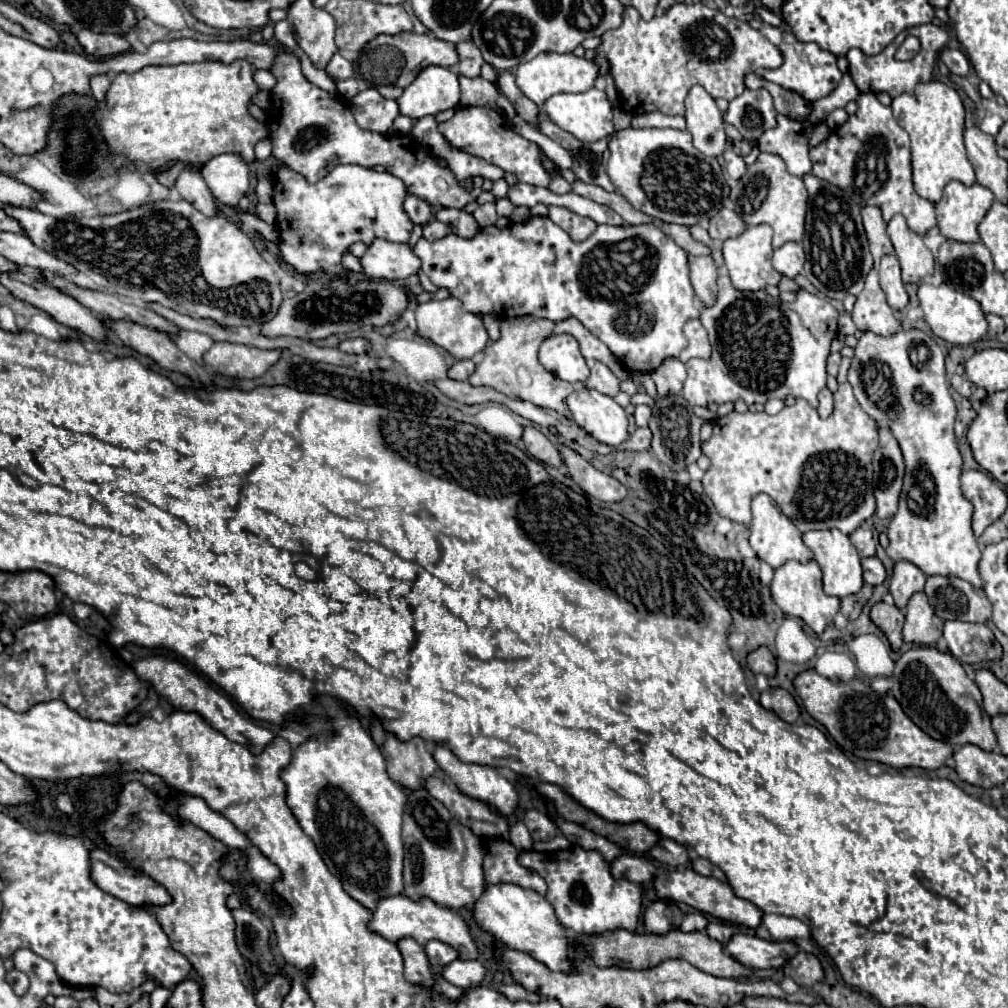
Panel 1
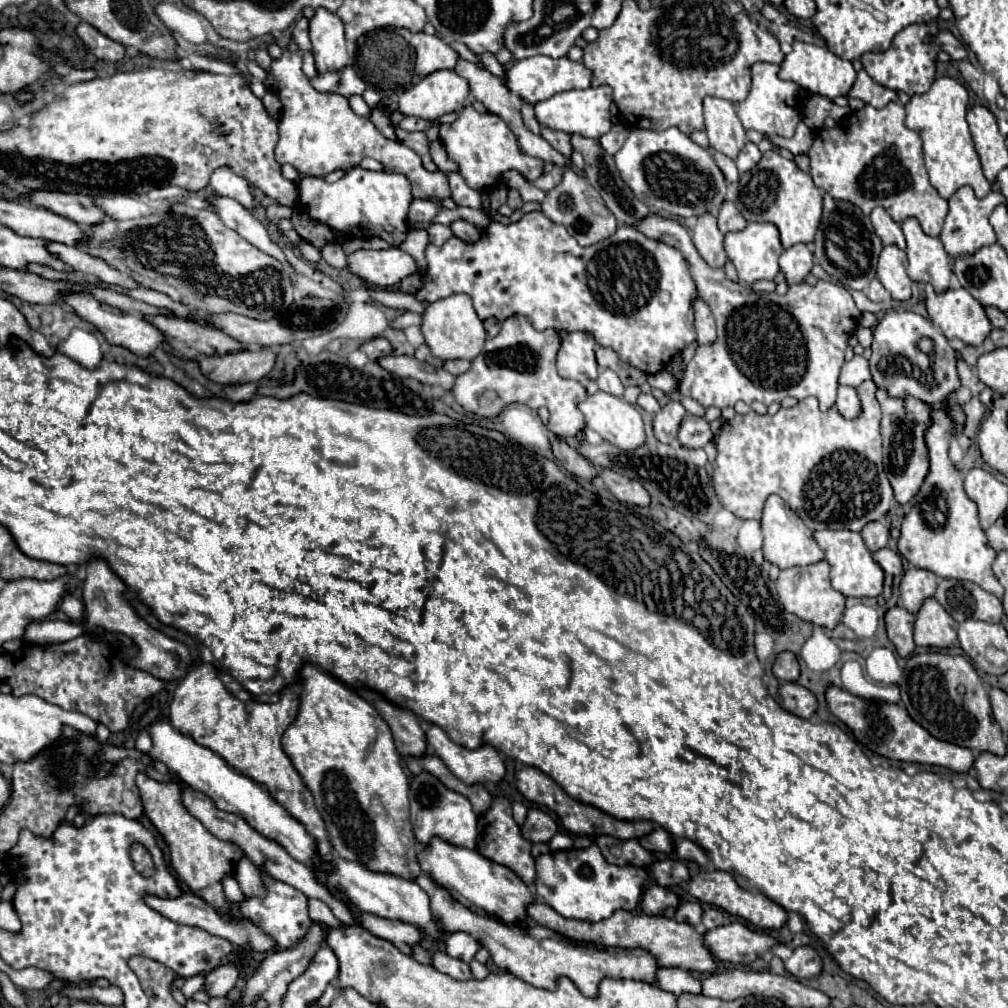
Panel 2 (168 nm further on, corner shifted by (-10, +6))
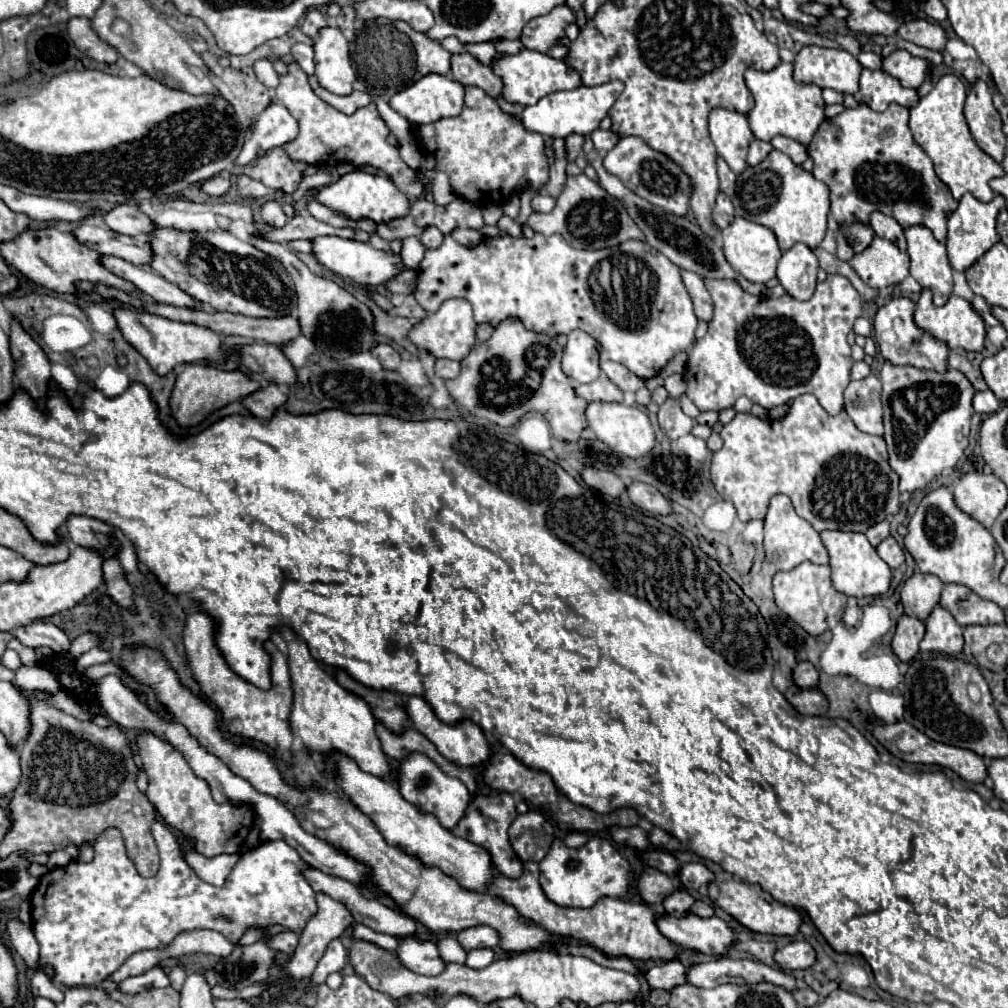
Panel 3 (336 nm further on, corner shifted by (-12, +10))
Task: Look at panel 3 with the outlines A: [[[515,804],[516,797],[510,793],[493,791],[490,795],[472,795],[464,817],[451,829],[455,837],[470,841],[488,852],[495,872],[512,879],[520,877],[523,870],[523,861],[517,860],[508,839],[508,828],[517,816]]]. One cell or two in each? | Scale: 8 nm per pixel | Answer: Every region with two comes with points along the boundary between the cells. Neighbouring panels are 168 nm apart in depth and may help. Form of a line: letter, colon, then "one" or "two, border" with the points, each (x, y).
A: one

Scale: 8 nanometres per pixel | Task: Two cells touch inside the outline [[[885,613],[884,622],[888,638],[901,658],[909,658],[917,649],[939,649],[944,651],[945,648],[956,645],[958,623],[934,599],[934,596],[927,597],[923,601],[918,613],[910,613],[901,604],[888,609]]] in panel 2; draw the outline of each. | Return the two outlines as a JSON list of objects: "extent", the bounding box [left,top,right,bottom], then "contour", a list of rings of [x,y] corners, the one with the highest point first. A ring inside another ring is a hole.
[{"extent":[913,597,958,650],"contour":[[[933,597],[923,601],[915,613],[913,627],[914,644],[918,649],[945,650],[956,645],[958,623]]]},{"extent":[884,604,918,658],"contour":[[[901,604],[888,609],[885,613],[884,622],[889,640],[895,646],[898,656],[909,658],[918,649],[913,639],[915,614],[907,611]]]}]

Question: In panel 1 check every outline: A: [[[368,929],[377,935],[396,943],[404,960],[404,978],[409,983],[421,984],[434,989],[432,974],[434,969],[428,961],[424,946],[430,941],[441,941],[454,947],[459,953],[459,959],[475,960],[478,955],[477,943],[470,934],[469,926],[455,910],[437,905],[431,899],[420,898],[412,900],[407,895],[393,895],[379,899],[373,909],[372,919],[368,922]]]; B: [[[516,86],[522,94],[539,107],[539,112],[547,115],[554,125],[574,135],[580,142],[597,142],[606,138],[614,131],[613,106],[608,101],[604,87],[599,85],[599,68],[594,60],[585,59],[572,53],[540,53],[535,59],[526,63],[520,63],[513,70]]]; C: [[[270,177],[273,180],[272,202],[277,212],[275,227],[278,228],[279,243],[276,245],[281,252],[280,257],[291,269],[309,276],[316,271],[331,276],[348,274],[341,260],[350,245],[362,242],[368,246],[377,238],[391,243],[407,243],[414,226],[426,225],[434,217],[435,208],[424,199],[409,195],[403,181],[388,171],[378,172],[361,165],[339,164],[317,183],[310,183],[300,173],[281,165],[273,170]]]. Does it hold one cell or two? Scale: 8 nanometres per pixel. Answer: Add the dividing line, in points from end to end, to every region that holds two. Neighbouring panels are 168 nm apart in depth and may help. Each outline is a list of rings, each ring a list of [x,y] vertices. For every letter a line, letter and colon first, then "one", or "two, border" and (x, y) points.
A: two, border (396, 943), (401, 937), (410, 937), (422, 946)
B: two, border (598, 85), (579, 92), (558, 92), (553, 94), (539, 108)
C: two, border (408, 194), (403, 201), (402, 208), (415, 225)

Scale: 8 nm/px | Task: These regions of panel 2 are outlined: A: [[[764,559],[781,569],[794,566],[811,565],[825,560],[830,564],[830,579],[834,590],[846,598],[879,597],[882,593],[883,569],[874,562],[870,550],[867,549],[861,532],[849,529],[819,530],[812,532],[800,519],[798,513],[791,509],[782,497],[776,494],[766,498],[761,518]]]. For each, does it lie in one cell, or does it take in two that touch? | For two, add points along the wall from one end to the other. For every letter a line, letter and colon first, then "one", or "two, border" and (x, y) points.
A: two, border (813, 532), (813, 539), (823, 552), (825, 559)

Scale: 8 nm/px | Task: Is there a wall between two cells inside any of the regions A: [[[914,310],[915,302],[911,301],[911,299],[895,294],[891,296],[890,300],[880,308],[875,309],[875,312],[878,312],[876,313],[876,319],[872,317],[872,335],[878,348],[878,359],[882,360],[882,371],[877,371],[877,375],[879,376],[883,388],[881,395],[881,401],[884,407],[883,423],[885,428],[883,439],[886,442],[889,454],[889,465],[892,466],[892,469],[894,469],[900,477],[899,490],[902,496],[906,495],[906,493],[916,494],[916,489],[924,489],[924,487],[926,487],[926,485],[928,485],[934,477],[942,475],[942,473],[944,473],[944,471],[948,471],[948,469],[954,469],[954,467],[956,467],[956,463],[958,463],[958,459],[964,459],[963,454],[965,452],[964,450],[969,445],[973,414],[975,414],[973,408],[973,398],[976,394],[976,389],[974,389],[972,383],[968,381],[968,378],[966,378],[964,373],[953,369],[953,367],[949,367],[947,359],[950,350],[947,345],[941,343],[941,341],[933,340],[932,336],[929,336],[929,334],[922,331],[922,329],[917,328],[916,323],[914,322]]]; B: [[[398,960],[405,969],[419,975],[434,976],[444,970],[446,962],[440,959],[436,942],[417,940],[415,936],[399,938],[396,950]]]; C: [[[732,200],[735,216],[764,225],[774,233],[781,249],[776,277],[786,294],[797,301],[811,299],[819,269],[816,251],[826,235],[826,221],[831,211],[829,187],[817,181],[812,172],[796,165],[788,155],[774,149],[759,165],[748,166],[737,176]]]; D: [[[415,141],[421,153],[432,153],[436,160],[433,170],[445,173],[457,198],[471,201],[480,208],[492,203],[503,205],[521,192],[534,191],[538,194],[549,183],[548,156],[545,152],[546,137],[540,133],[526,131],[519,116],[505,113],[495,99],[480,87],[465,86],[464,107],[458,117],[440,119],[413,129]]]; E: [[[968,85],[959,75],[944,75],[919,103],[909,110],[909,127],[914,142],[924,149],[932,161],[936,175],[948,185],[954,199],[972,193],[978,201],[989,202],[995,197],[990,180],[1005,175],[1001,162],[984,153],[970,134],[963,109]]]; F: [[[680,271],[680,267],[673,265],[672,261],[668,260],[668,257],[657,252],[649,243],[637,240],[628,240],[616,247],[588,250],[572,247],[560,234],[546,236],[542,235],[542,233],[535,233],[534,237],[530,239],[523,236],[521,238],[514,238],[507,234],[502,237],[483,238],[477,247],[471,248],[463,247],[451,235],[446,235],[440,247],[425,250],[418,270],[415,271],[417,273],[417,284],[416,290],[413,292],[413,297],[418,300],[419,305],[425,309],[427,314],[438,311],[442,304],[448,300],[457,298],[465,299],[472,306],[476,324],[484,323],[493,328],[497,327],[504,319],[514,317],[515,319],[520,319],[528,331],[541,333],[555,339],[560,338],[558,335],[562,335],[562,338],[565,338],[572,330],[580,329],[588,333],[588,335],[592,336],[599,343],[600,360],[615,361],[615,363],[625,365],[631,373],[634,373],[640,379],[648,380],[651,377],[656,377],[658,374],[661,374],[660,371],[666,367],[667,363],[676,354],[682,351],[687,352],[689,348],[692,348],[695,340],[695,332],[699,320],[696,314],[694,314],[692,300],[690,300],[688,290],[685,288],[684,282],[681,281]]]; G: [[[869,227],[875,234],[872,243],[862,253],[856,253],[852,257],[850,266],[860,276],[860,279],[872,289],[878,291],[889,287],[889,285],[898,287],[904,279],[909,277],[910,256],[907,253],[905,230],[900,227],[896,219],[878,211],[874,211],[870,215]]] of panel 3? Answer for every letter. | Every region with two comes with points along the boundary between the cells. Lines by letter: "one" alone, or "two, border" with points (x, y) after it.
A: two, border (882, 361), (887, 360), (896, 365), (911, 364), (939, 372), (948, 366)
B: one
C: two, border (815, 251), (804, 242), (796, 242), (781, 252)
D: one
E: one
F: one
G: two, border (875, 236), (881, 236), (889, 240), (906, 252)

